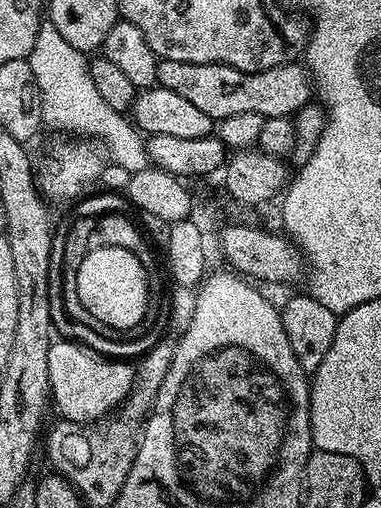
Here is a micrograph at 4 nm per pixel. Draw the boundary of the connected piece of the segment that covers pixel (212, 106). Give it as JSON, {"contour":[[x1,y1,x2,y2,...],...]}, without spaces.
{"contour":[[160,59,157,69,158,86,173,89,197,109,209,113,212,121,234,120,237,113,255,113,268,119,294,116,310,99,313,99,313,80,306,68,295,61,277,65,264,71,242,71,224,63,190,63]]}

